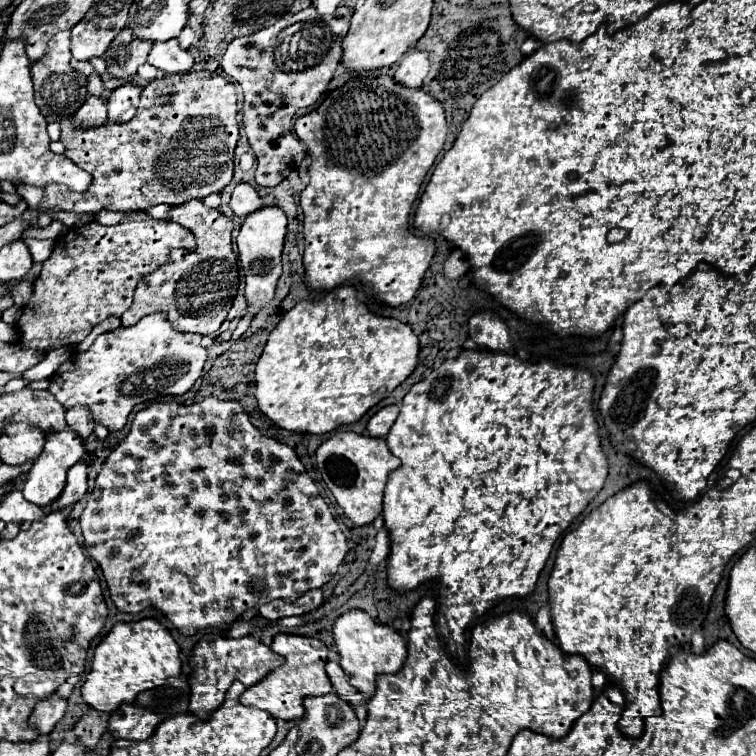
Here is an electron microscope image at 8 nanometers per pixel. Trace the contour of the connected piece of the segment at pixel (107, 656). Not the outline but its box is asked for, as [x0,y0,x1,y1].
[82,617,182,713]

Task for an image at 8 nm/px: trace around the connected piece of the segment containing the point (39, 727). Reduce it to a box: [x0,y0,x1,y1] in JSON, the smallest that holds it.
[30,695,66,735]

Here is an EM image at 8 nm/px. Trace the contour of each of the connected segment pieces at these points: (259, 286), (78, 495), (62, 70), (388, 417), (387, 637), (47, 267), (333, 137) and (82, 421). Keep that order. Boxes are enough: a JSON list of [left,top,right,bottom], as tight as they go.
[[234,207,286,337],[44,461,88,513],[32,31,88,117],[368,405,398,437],[332,609,406,697],[16,211,194,353],[296,75,448,307],[66,407,94,439]]

